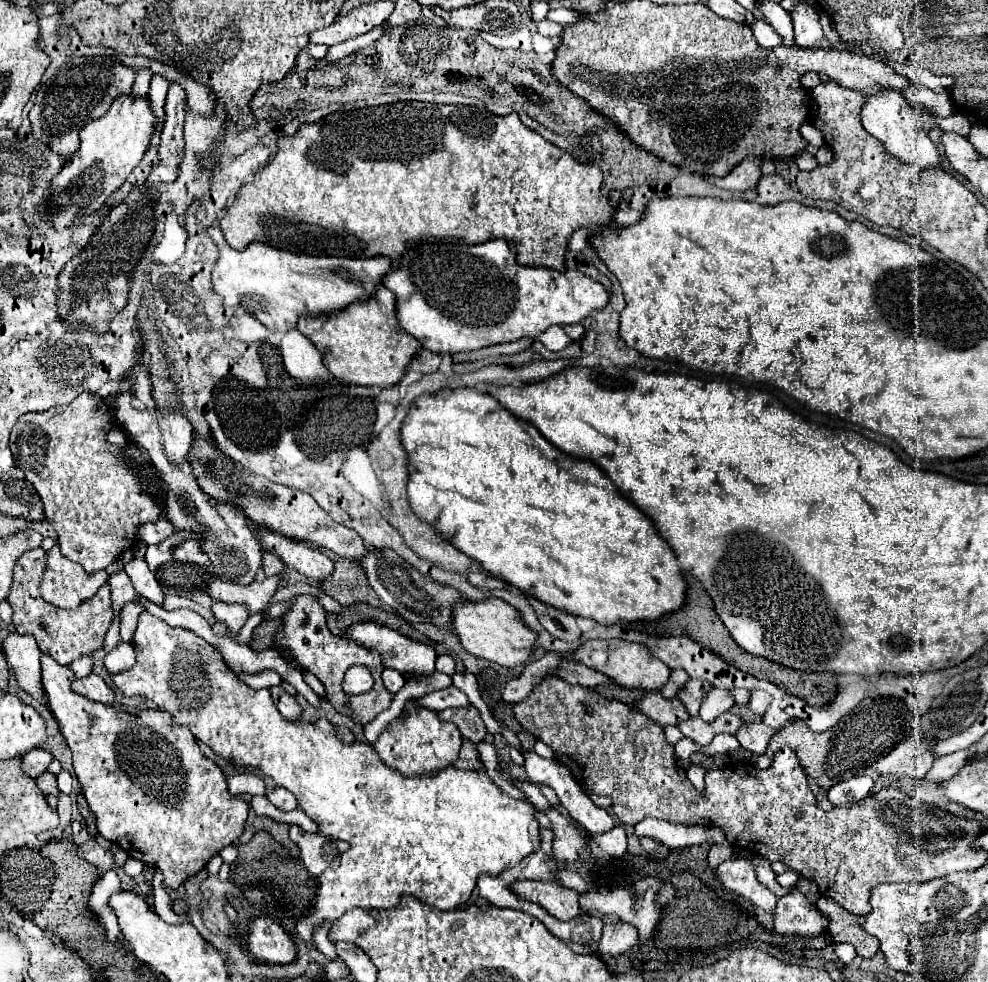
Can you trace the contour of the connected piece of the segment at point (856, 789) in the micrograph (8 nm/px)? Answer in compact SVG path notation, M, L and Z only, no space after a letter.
M868 776L844 780L844 782L838 782L836 786L832 786L828 790L828 800L834 806L848 806L848 804L854 804L854 802L862 800L864 796L868 796L872 786L874 786L874 780Z

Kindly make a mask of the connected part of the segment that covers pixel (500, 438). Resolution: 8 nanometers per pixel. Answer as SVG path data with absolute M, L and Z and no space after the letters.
M442 388L436 394L420 394L414 404L408 408L408 414L402 422L402 446L408 454L408 502L412 512L432 526L438 536L450 542L458 552L466 554L470 560L478 562L480 568L492 578L500 578L522 592L530 592L530 596L538 598L544 604L566 610L572 616L592 618L600 624L616 624L616 622L636 622L636 620L656 620L666 612L678 610L684 604L684 580L680 566L674 558L672 548L658 536L652 520L648 520L628 498L620 496L616 486L596 468L592 462L576 460L566 456L528 422L514 418L506 408L502 408L490 394L482 394L474 388Z

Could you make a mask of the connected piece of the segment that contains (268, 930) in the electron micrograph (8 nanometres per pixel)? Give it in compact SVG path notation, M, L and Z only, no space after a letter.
M256 918L246 934L248 952L270 964L290 964L296 956L292 938L272 918Z

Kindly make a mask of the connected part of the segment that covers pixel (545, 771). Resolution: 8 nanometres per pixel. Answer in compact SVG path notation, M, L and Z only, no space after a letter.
M522 750L522 754L524 754L524 760L526 760L524 768L526 768L528 778L530 778L532 782L536 782L536 784L546 784L546 786L550 786L550 788L558 794L562 806L570 812L570 816L572 816L574 820L578 820L590 834L602 834L602 832L608 832L608 830L612 830L612 828L616 826L614 818L612 818L610 814L606 814L604 808L598 808L598 806L582 792L580 784L572 778L572 774L570 774L570 770L568 770L566 766L562 766L562 764L556 762L556 760L544 760L544 758L540 758L536 752L532 752L532 750Z

